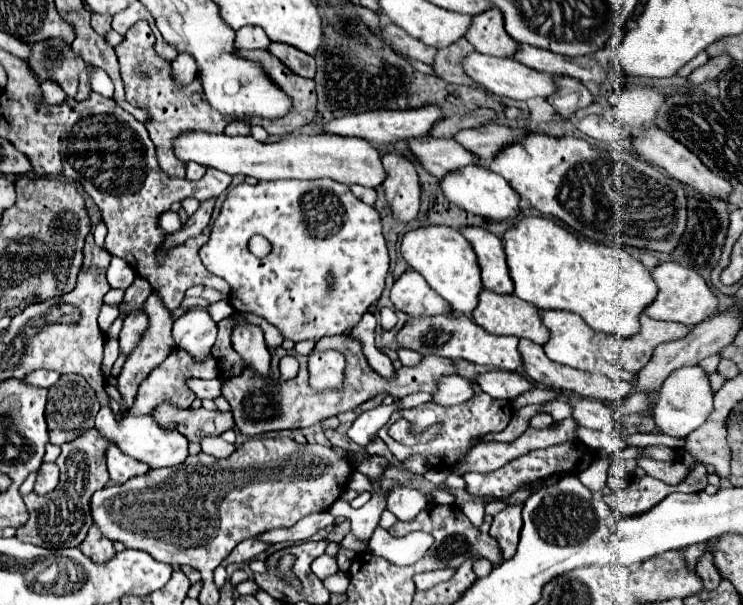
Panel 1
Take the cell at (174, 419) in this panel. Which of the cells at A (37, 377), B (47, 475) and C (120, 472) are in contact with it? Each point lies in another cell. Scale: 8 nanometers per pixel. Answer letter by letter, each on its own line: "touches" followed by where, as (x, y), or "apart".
A: apart
B: apart
C: apart

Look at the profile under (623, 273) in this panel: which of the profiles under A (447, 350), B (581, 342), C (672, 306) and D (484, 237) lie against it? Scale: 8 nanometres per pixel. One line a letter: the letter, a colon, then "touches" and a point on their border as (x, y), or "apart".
A: apart
B: touches (572, 313)
C: touches (657, 293)
D: touches (508, 266)

